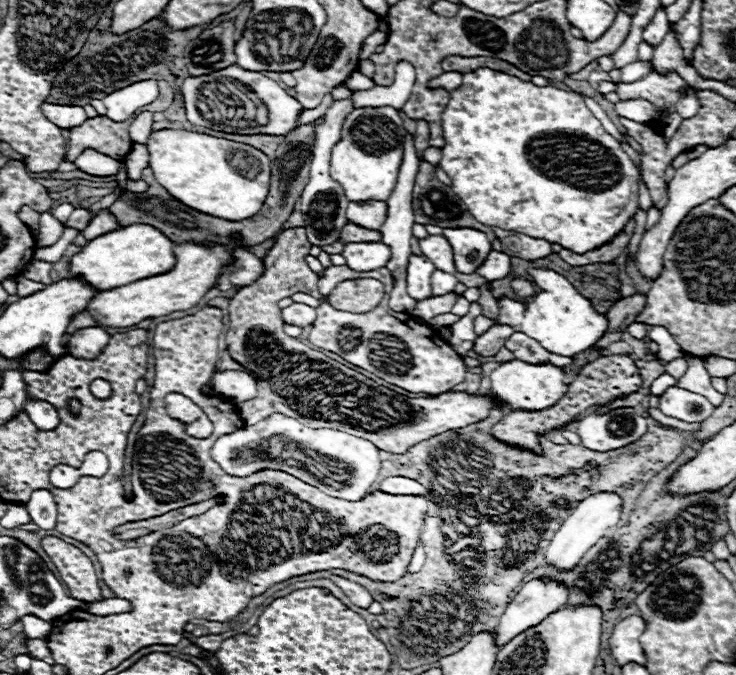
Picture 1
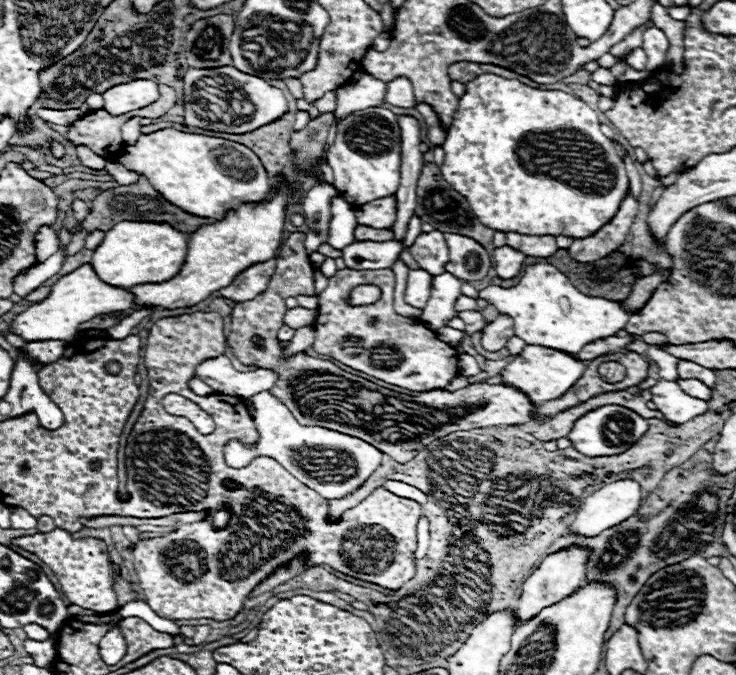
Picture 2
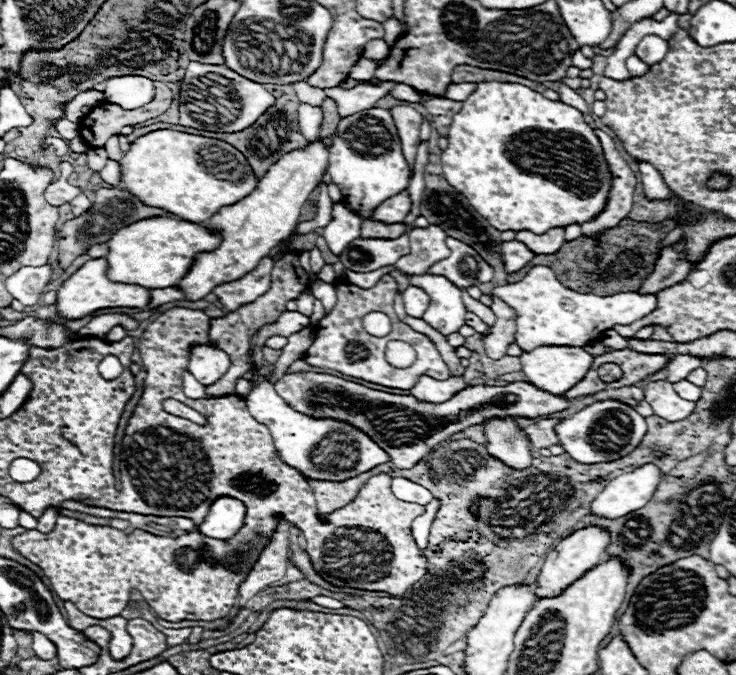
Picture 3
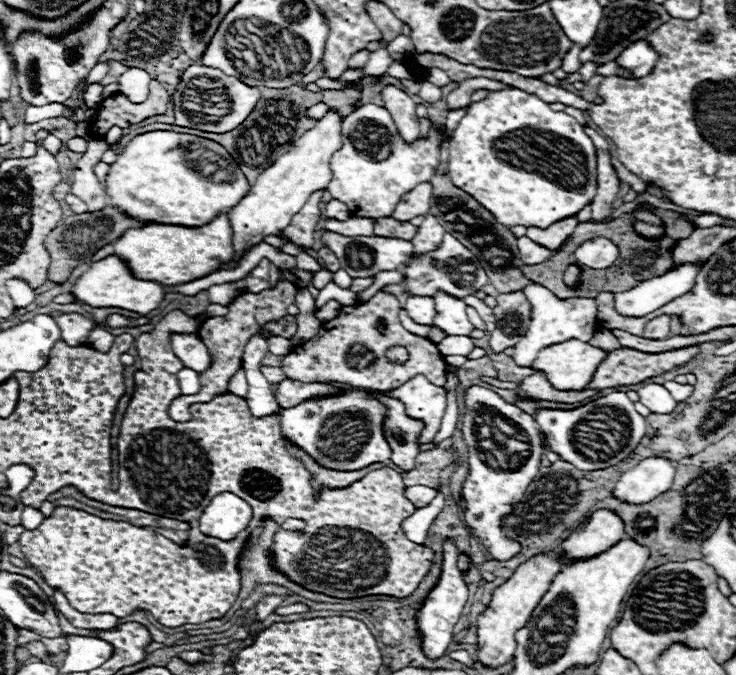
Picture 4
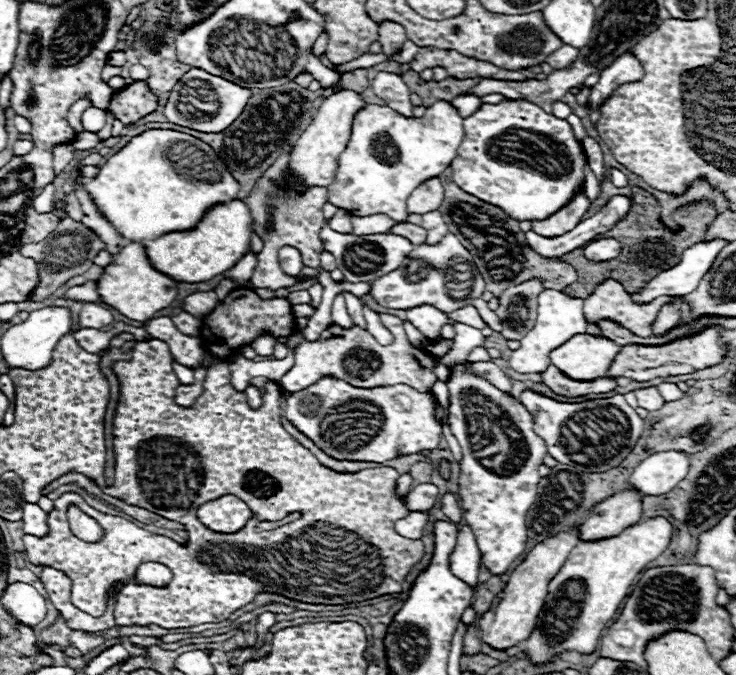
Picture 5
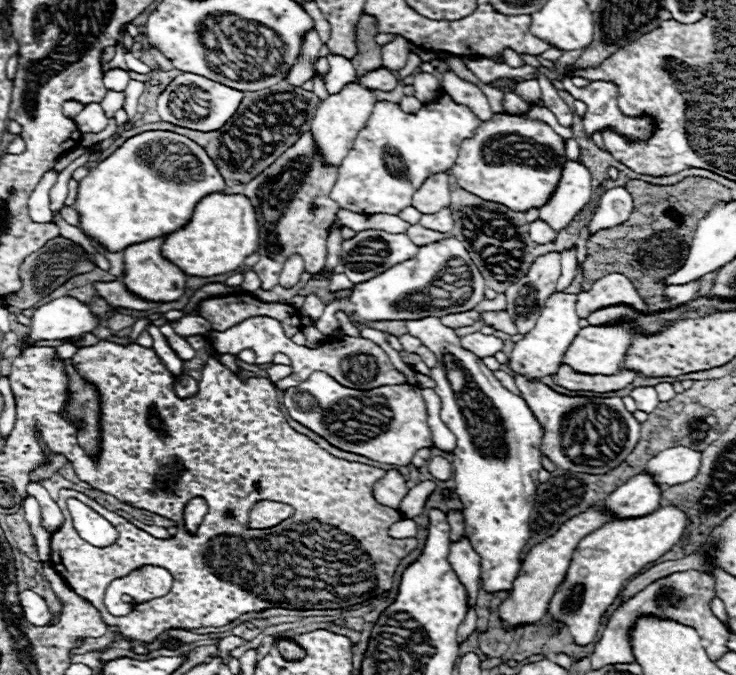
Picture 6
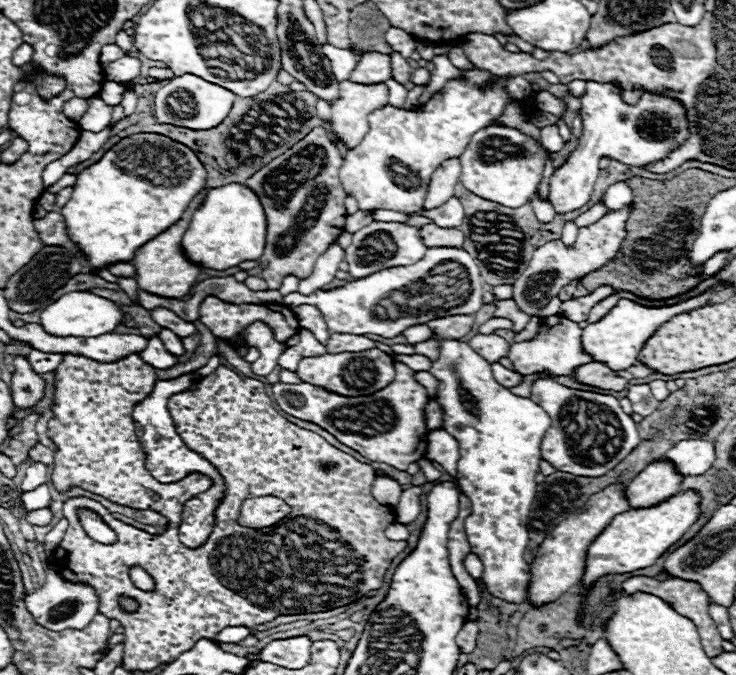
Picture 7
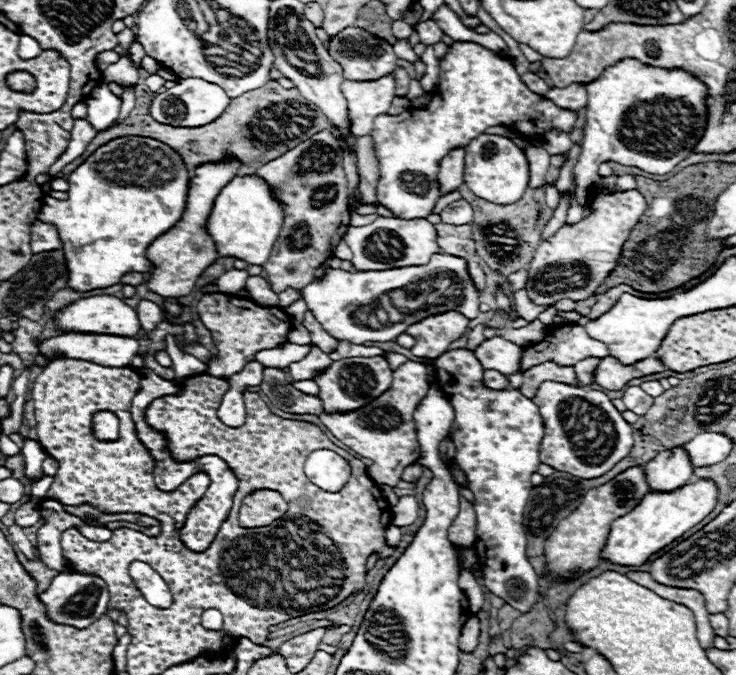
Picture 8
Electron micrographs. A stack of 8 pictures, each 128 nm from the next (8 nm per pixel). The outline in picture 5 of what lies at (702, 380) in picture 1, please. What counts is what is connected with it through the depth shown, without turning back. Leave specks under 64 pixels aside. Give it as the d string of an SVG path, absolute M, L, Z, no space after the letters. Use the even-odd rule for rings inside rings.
M664 382L664 384L658 384L656 388L658 388L660 396L664 398L664 402L672 402L672 400L678 400L678 398L684 396L684 392L678 390L676 384L666 384L666 382Z

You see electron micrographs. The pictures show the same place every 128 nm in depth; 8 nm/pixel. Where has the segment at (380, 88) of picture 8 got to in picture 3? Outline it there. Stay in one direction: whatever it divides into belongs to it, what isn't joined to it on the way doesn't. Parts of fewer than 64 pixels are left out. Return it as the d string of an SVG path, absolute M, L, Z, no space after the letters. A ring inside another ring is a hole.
M324 138L308 142L304 148L292 150L292 154L284 154L284 158L276 162L276 166L270 166L266 170L252 194L232 206L224 206L206 222L210 230L222 232L222 244L214 252L198 254L190 272L178 284L186 292L188 300L200 300L210 294L214 286L244 276L246 272L256 268L258 262L268 256L274 246L278 246L286 236L292 234L294 226L298 224L302 206L308 202L310 192L324 178L324 172L328 168L328 154L330 148L324 144Z

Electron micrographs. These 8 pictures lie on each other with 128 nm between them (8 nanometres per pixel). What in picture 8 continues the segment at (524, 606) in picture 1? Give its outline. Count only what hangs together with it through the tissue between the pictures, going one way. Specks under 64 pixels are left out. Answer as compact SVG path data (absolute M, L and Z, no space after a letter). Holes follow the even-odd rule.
M684 446L664 450L646 464L648 486L650 490L656 490L656 492L676 490L688 484L692 476L694 476L694 466Z

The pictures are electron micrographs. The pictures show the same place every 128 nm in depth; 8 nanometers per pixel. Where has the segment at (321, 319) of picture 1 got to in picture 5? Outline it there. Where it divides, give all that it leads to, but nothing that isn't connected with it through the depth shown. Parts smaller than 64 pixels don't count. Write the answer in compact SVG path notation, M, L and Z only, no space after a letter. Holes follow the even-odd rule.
M380 314L380 320L394 334L394 344L380 346L370 332L360 330L358 326L350 330L342 330L340 336L302 342L294 348L294 366L281 378L278 382L279 386L285 392L294 393L308 388L322 376L334 376L356 388L408 384L420 392L430 392L432 384L436 382L436 376L430 370L430 366L434 364L432 356L408 344L400 318L390 314Z

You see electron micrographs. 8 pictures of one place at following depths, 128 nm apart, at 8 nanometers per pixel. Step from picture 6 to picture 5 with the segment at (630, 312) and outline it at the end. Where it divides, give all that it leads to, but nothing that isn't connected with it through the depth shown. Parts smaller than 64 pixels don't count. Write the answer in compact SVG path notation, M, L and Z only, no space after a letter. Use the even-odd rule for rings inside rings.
M600 320L596 326L602 330L602 334L604 334L606 338L614 340L614 342L620 344L620 346L624 346L624 344L644 344L644 342L648 342L648 338L640 338L640 336L636 336L634 332L630 332L628 328L620 326L620 324L612 322L612 320Z

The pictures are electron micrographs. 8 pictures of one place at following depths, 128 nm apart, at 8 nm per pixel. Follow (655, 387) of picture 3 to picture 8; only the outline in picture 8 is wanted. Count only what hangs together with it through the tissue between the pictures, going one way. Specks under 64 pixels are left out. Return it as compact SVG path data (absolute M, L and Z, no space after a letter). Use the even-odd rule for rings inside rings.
M630 386L624 390L624 396L622 396L624 404L628 410L632 410L634 414L642 416L648 412L648 408L652 406L652 396L648 396L640 386Z

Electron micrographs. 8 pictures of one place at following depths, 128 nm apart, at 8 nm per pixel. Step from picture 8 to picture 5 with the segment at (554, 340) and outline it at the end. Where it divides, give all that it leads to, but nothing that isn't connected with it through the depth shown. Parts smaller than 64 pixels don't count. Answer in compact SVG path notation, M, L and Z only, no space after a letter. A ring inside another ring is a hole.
M544 290L538 296L538 318L536 324L532 328L532 332L528 332L522 340L520 340L520 348L516 348L510 356L510 368L516 372L544 372L550 364L548 364L548 354L562 346L568 338L576 336L576 334L584 334L586 332L588 322L582 316L582 300L580 298L572 298L560 290Z

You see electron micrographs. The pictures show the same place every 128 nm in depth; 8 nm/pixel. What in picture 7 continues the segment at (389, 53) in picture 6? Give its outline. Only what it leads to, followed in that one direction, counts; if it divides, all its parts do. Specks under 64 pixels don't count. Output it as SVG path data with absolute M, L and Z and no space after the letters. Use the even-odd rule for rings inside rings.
M392 52L390 62L392 62L392 78L400 84L406 84L410 80L410 72L412 72L406 58L402 58L398 52Z

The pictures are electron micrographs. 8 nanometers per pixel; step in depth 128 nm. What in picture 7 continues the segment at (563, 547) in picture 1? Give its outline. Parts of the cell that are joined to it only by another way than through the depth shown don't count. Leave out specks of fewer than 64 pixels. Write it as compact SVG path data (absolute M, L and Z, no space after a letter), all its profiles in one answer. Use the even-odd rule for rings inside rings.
M682 440L664 458L672 460L684 476L704 474L716 460L716 450L710 440Z

